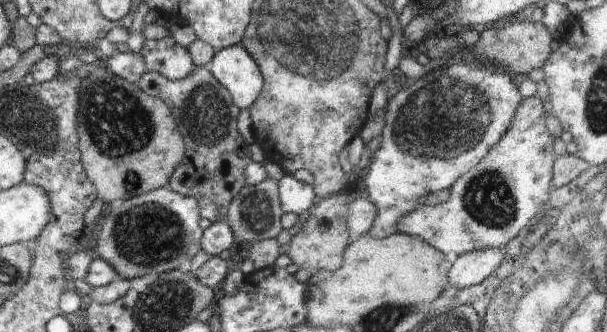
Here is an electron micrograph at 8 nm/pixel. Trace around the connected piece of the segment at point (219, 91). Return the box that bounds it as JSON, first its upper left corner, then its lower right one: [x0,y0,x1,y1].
[136,66,252,224]

